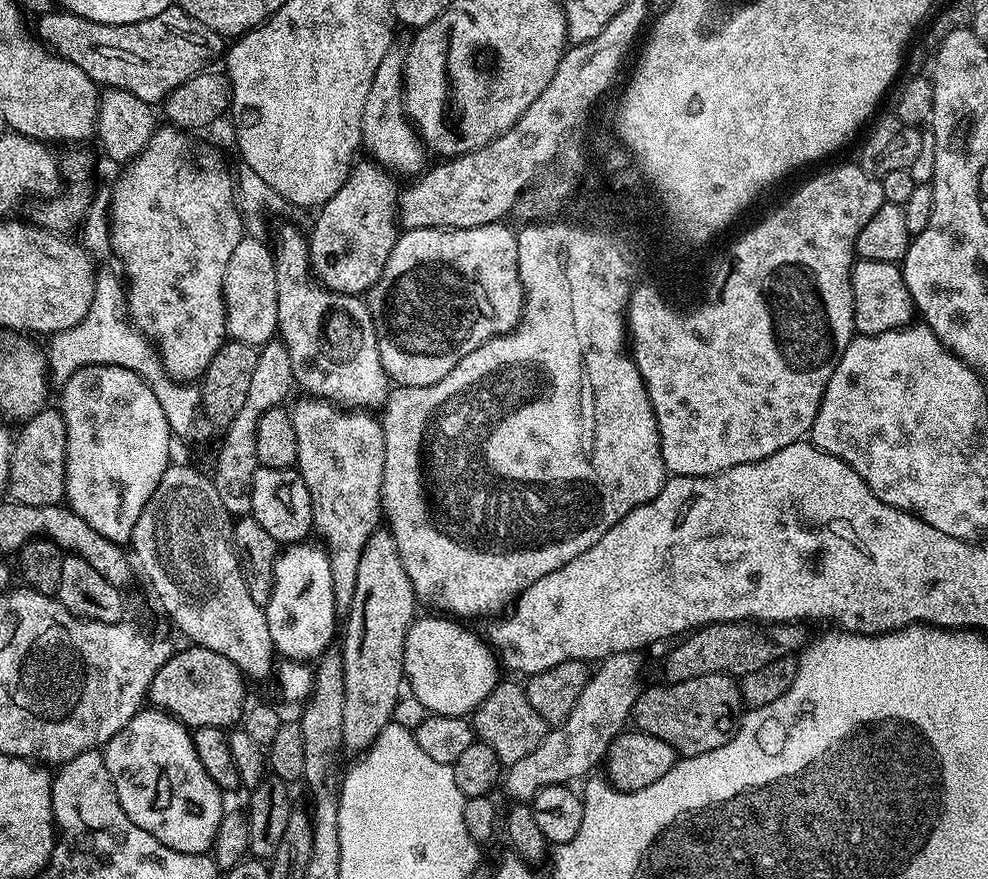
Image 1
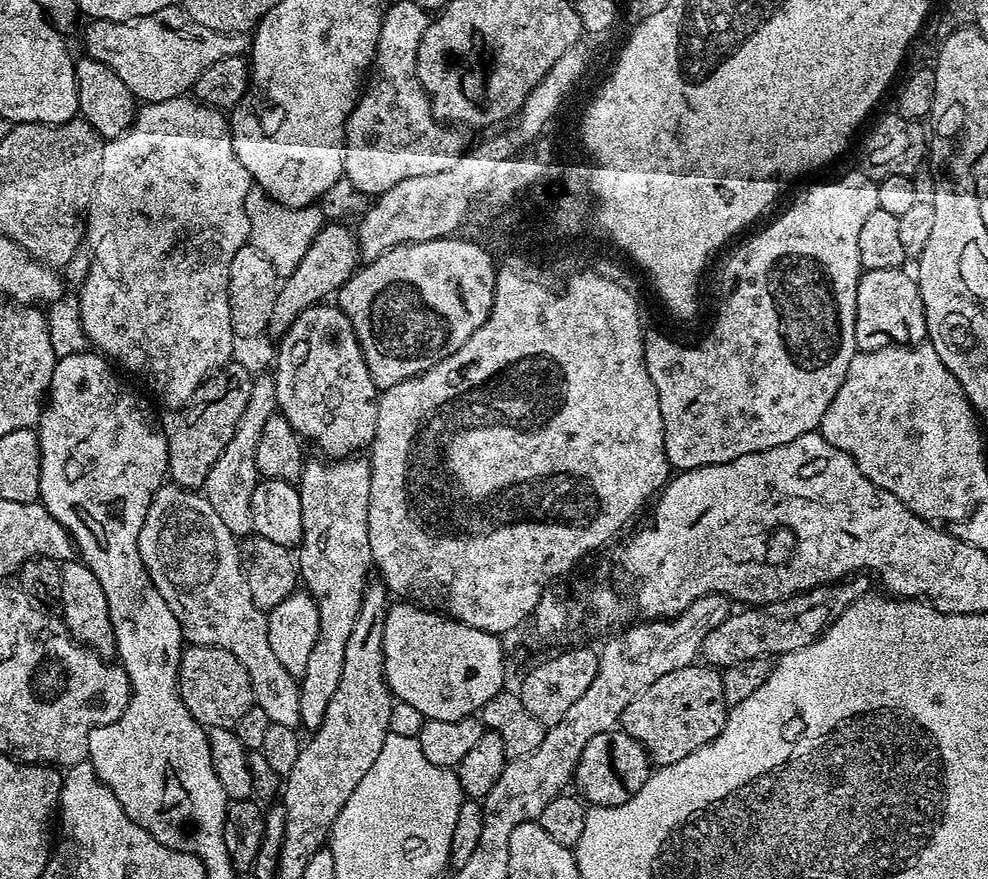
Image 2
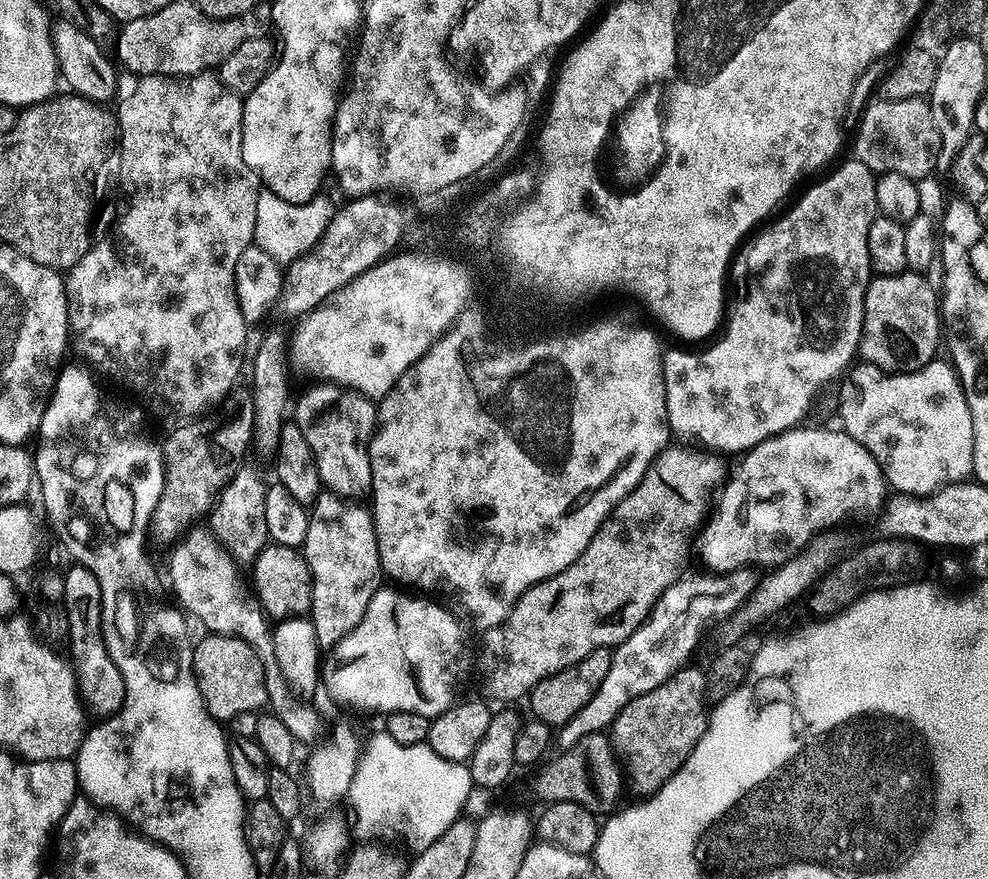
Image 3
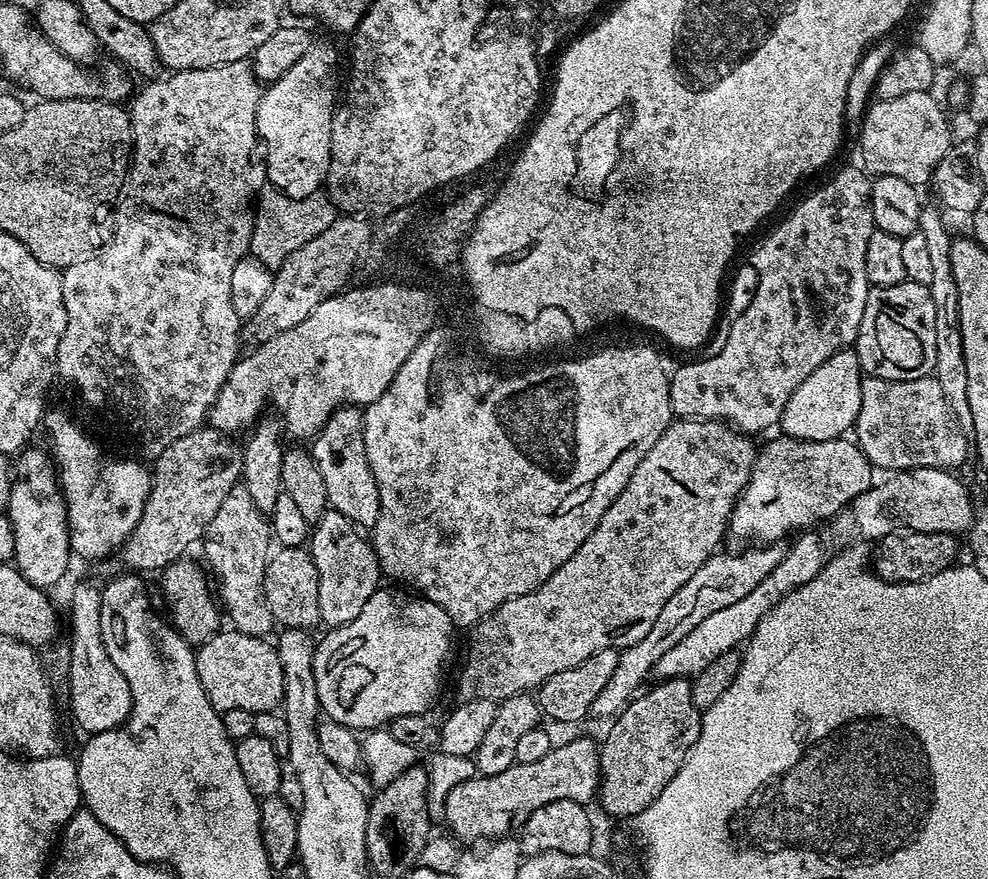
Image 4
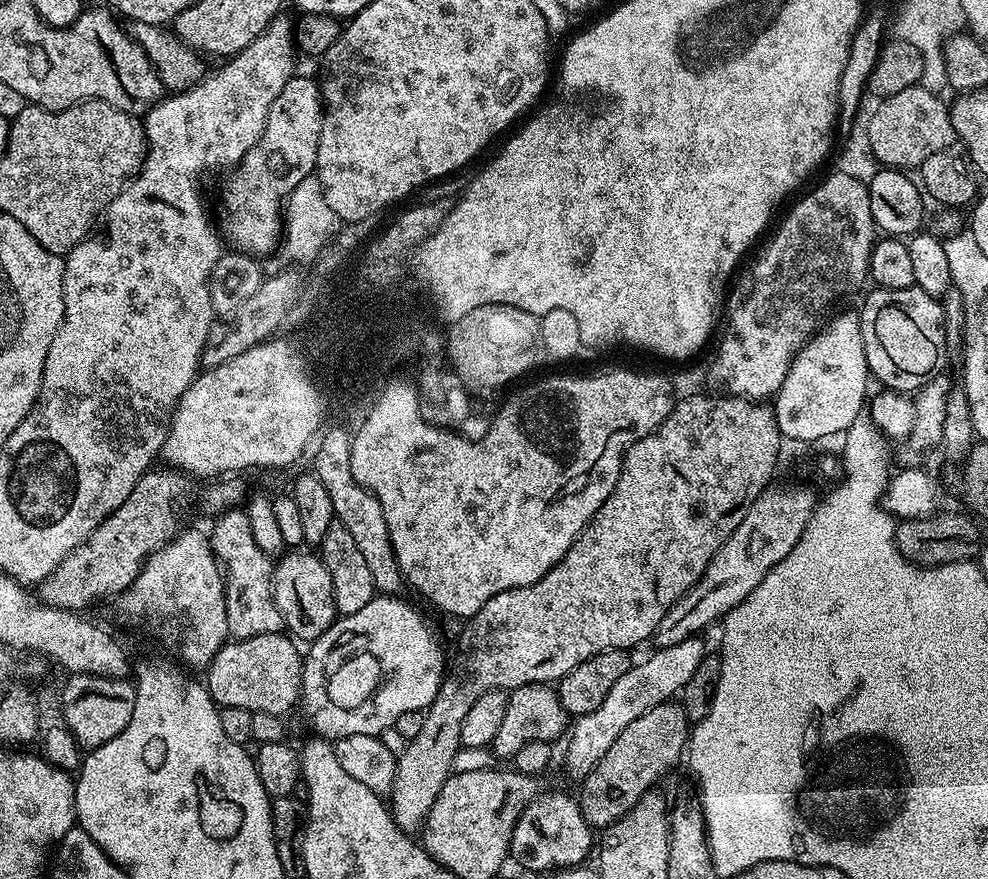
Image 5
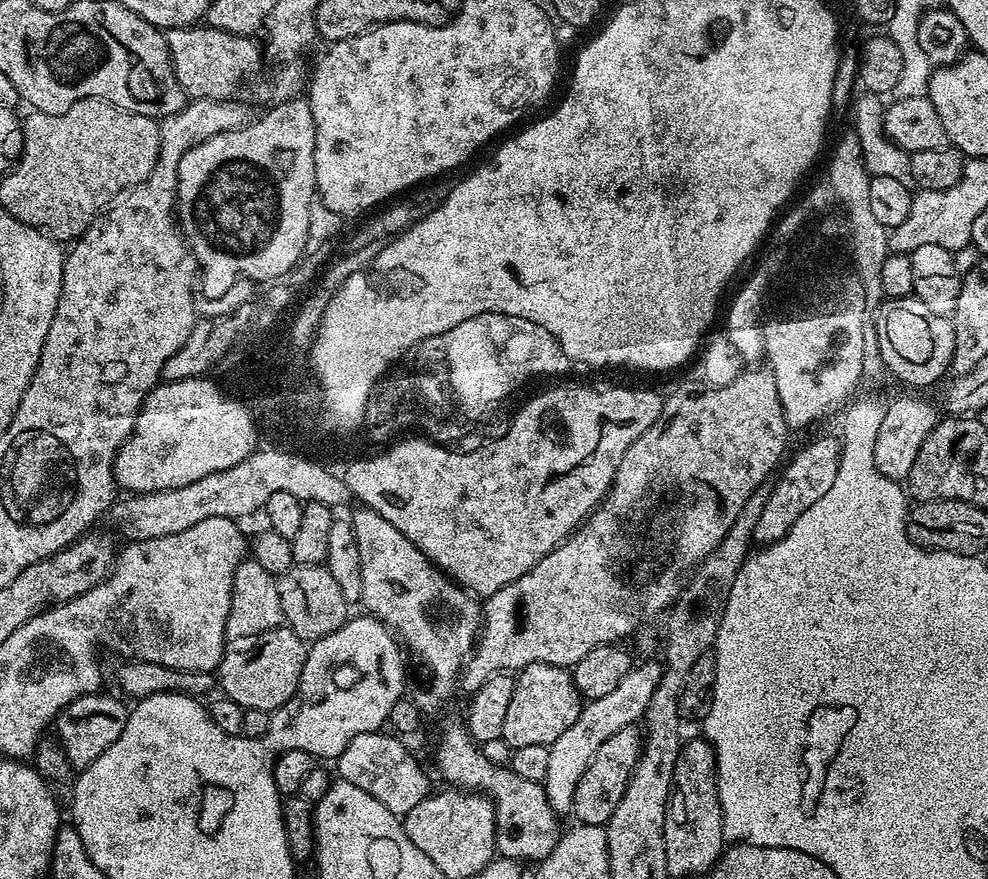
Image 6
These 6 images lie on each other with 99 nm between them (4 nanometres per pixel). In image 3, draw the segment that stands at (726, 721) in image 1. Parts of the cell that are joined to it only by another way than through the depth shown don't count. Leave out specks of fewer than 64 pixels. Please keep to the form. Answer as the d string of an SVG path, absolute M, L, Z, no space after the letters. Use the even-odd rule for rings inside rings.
M692 667L680 668L662 686L634 698L612 723L610 739L626 767L627 783L641 797L651 796L683 766L708 729L710 708L704 705L708 678L703 667Z

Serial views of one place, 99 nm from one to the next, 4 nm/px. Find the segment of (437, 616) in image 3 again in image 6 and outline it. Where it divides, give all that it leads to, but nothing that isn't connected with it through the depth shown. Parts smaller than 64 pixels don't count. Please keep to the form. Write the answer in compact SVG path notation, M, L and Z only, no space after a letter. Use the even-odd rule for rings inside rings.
M360 614L358 618L351 617L334 633L309 645L298 690L283 706L270 714L270 725L266 733L259 735L256 741L261 746L271 746L273 757L289 753L290 750L302 750L318 760L335 760L358 734L379 731L387 723L391 707L405 693L405 657L407 655L395 633L389 631L380 620L367 614Z

